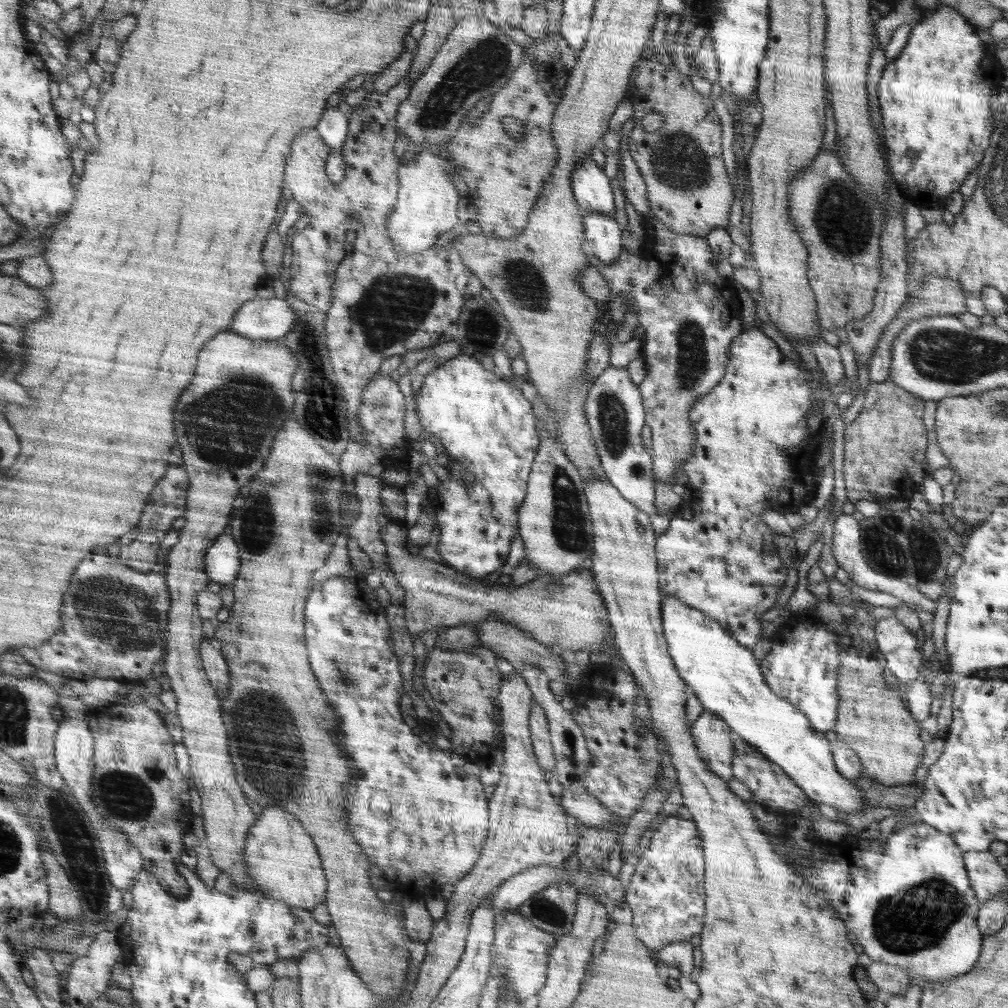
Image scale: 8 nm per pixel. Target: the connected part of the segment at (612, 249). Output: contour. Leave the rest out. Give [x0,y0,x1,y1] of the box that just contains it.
[583,213,625,263]

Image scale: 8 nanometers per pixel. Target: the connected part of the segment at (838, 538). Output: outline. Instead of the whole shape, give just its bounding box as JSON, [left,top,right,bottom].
[832,514,937,614]

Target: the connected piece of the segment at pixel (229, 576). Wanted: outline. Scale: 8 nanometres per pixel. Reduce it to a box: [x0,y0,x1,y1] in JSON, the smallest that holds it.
[205,532,242,585]

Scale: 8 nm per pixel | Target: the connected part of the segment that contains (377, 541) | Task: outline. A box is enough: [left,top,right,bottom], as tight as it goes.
[346,473,405,605]

